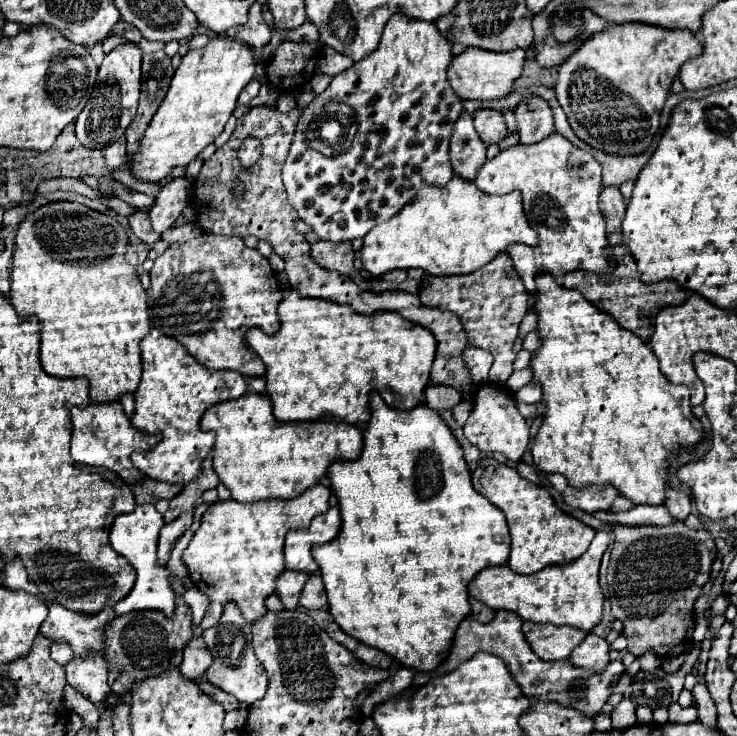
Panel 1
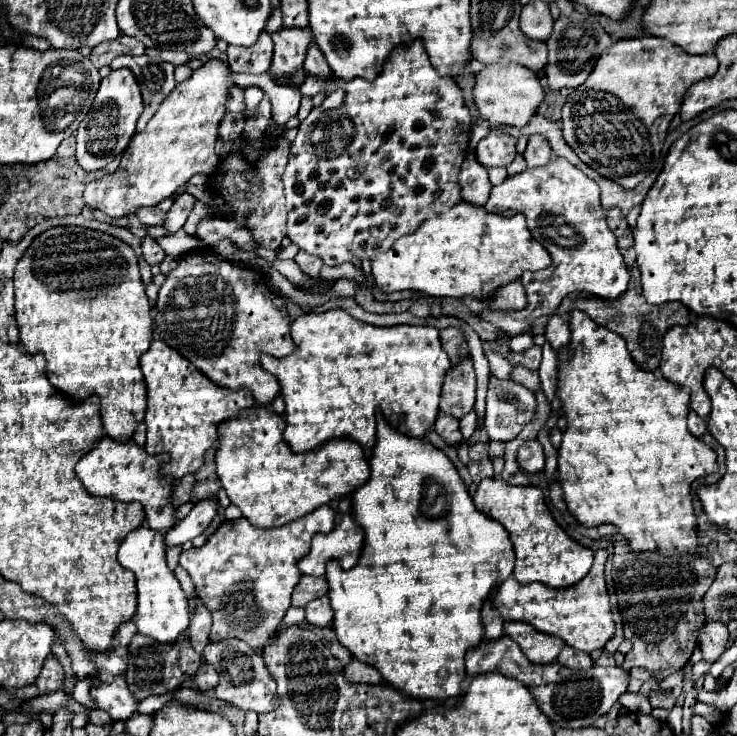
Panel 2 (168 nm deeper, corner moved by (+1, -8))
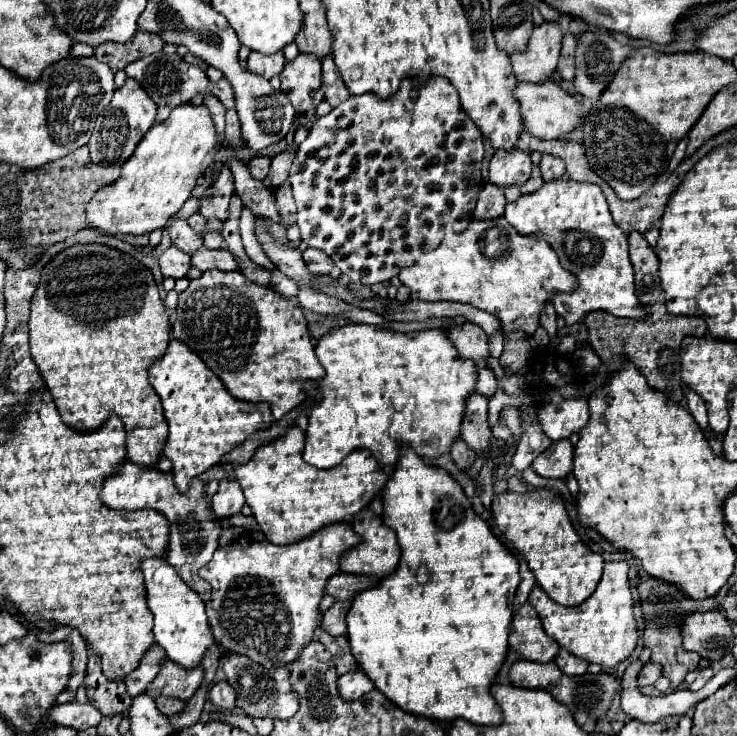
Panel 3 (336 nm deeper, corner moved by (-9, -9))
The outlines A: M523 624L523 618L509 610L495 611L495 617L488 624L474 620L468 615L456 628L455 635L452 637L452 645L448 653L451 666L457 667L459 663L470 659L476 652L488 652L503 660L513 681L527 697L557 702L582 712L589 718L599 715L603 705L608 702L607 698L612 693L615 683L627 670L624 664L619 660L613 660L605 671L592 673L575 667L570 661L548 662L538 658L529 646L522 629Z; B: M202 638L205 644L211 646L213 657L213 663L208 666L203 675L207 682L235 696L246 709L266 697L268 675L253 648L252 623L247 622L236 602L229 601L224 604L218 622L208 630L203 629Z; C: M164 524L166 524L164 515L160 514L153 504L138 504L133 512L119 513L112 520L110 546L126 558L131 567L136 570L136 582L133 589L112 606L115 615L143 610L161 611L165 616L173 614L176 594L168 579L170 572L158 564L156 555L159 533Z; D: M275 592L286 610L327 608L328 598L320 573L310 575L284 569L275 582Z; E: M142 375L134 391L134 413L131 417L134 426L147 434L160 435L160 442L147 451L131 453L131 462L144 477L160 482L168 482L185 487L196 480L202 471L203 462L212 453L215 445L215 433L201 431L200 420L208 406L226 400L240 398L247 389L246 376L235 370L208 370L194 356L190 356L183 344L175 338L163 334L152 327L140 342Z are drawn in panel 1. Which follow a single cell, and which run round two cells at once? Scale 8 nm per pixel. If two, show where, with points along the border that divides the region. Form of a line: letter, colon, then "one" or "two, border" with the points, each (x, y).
A: one
B: one
C: one
D: two, border (308, 575), (299, 592), (297, 602), (299, 607)
E: one

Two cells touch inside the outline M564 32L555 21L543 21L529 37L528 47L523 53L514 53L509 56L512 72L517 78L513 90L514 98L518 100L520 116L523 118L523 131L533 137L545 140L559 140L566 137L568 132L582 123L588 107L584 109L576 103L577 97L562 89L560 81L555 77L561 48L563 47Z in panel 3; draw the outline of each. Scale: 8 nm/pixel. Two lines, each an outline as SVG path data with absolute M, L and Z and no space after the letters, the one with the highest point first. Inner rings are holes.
M543 21L529 37L528 47L523 53L509 56L510 66L517 80L544 82L555 77L564 32L555 21Z
M556 78L539 83L517 80L513 94L519 103L523 131L539 139L559 140L566 137L577 124L582 123L583 116L588 112L588 107L584 109L580 103L576 103L574 100L577 97L562 89L560 81Z

